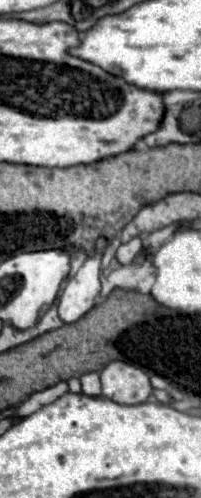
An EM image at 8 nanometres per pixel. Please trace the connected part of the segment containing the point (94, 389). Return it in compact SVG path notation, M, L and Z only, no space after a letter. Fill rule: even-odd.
M97 372L83 374L81 376L81 384L83 384L83 394L101 396L101 382L99 382L99 374Z

